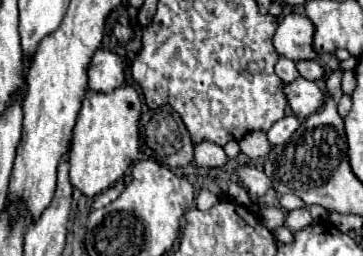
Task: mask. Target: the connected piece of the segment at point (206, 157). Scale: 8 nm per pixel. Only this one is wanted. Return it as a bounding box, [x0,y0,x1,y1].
[195,141,227,167]

